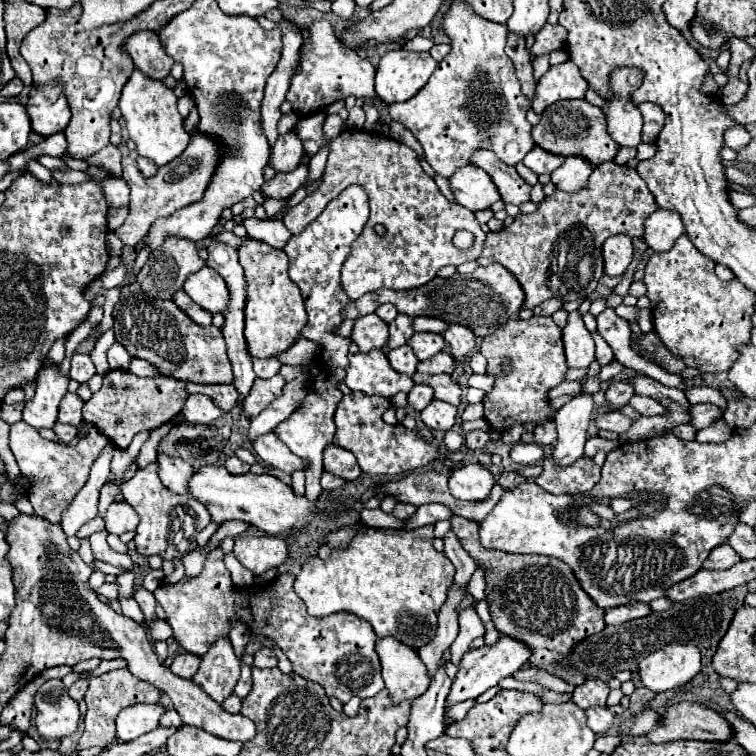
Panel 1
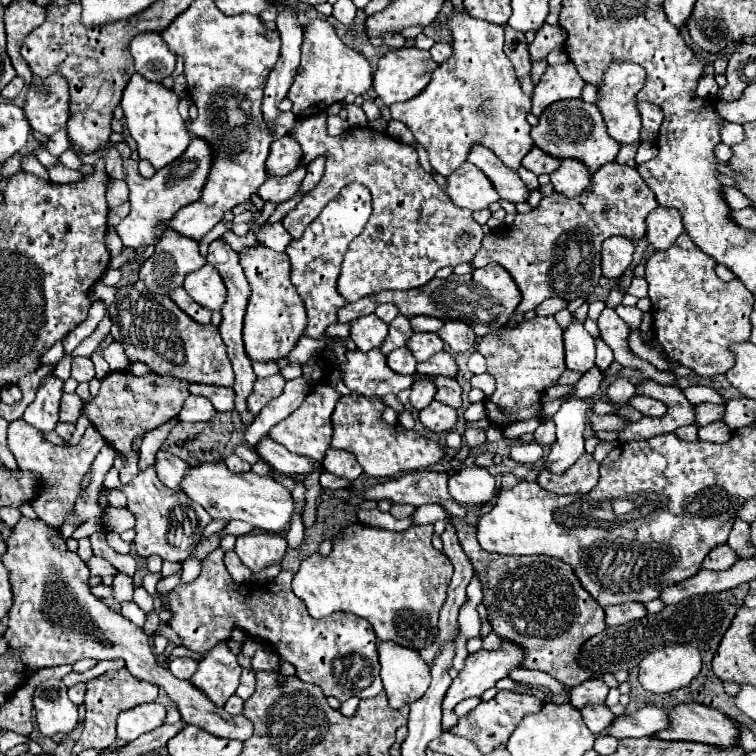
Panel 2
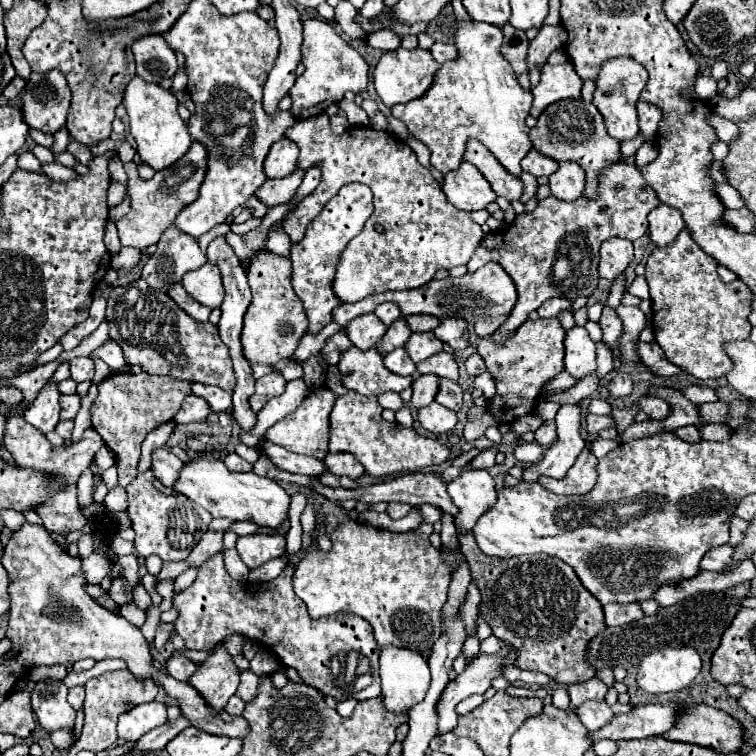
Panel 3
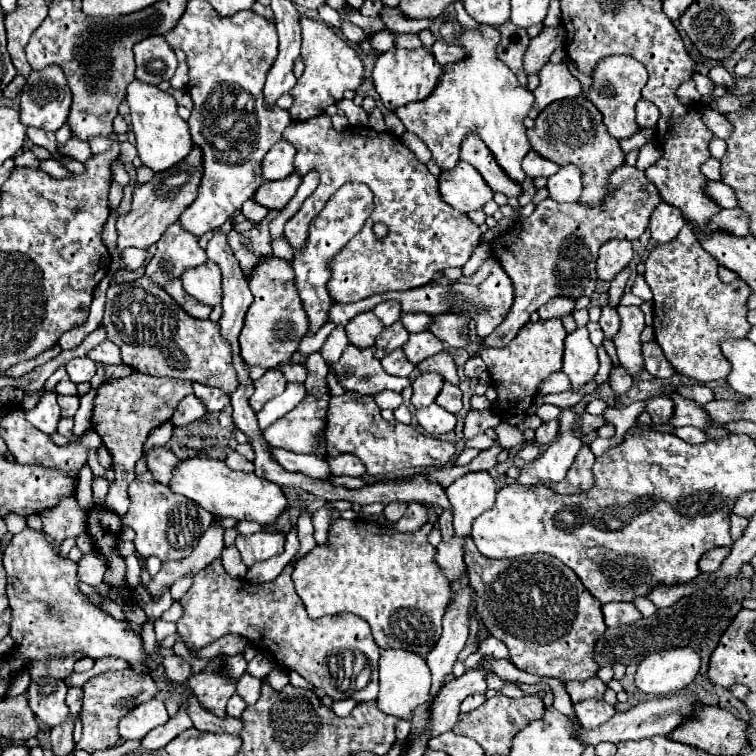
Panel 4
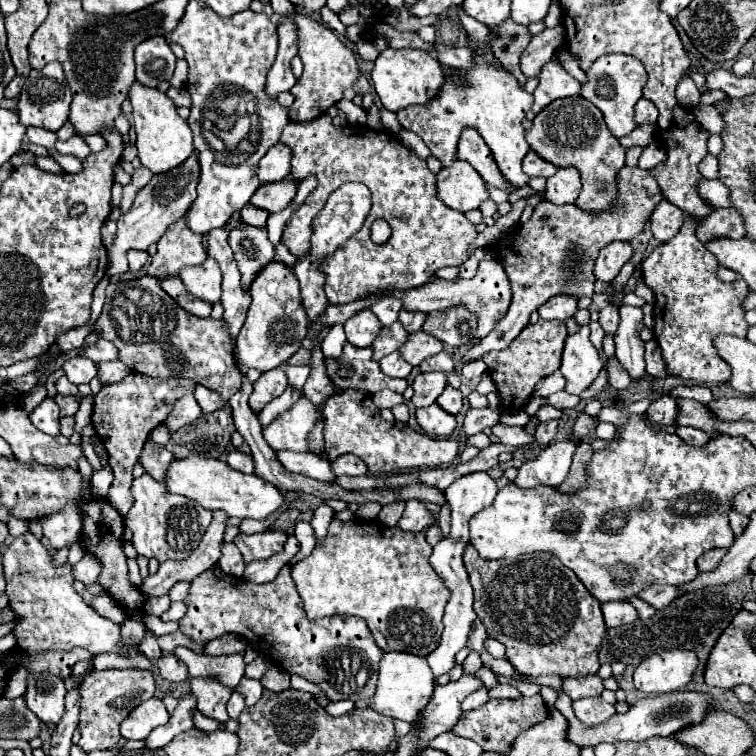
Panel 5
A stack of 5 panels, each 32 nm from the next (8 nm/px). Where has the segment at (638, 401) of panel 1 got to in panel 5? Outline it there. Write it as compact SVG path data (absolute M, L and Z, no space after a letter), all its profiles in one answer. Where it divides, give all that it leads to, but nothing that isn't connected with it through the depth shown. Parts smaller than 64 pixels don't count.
M662 396L662 398L654 400L654 402L648 406L648 410L646 410L648 418L650 418L652 424L656 424L656 426L674 424L676 412L678 412L676 400L674 400L672 396Z

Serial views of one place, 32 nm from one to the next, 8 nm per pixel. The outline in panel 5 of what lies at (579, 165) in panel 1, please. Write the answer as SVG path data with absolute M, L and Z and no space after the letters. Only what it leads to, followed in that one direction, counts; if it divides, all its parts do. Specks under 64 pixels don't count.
M572 166L560 168L546 182L546 200L554 204L572 204L580 194L580 172Z

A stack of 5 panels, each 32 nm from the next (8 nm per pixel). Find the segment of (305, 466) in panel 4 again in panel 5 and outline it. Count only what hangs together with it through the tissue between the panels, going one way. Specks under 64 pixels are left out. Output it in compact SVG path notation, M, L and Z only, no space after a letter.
M276 450L278 462L288 470L296 474L304 474L314 480L322 482L334 482L334 474L330 470L330 464L326 458L312 454L312 452L288 452L288 450Z

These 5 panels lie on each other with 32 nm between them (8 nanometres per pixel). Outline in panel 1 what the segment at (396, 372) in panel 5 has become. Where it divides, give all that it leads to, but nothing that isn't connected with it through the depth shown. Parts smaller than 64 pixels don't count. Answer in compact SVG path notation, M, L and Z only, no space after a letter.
M408 344L390 350L388 360L390 360L392 368L396 368L400 374L408 374L408 376L412 376L416 372L416 366L418 366L418 358Z

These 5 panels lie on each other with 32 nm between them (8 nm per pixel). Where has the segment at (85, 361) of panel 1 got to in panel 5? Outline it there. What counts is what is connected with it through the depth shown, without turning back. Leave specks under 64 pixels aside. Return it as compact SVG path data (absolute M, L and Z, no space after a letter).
M72 358L70 362L66 362L64 366L64 372L68 376L68 380L72 384L84 384L84 382L90 382L94 376L96 376L96 364L88 358Z

